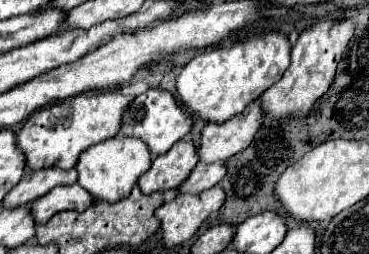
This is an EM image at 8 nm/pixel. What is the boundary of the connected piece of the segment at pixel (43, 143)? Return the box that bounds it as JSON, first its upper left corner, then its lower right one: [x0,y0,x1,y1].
[17,91,133,169]

